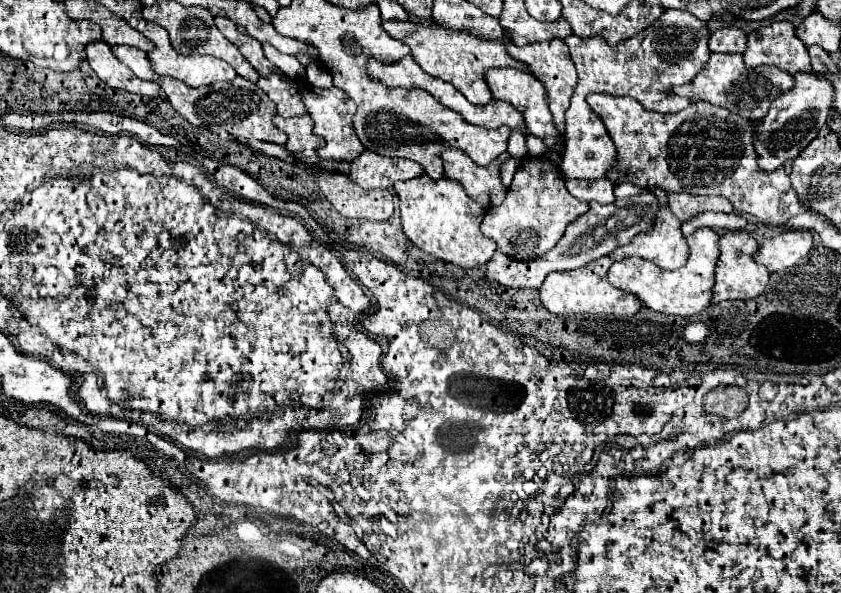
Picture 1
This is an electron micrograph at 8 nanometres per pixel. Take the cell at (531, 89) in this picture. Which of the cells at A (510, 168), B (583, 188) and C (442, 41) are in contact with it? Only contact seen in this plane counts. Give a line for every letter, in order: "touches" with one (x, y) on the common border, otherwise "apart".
A: apart
B: apart
C: touches (499, 67)

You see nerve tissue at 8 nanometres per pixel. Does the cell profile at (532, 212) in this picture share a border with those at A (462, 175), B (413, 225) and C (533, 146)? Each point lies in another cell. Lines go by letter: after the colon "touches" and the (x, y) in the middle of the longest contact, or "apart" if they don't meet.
A: touches (500, 202)
B: touches (484, 234)
C: touches (535, 158)

